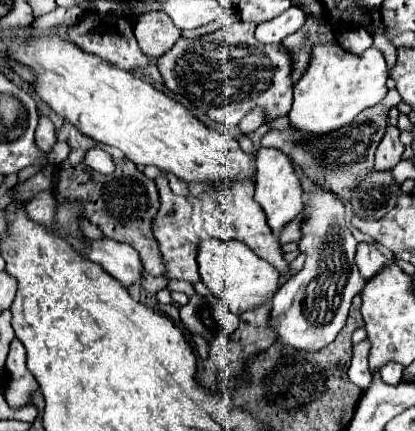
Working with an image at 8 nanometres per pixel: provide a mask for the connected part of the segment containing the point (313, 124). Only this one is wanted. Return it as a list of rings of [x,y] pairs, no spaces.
[[[337,42],[319,44],[313,48],[313,58],[293,90],[293,106],[289,112],[289,122],[293,130],[301,130],[311,136],[331,134],[343,126],[349,126],[357,114],[365,108],[375,106],[387,94],[387,66],[381,50],[371,46],[361,56],[345,52]]]

